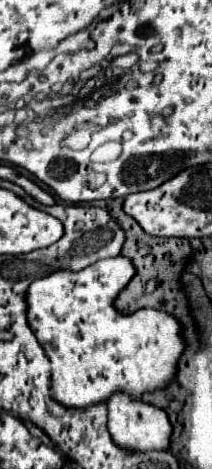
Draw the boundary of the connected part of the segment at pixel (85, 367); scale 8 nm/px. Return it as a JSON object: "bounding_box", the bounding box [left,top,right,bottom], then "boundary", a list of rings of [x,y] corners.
{"bounding_box":[26,255,186,409],"boundary":[[[118,255],[110,259],[100,259],[82,271],[54,271],[52,275],[30,283],[26,291],[28,325],[34,331],[42,349],[46,349],[46,357],[52,363],[50,391],[60,405],[72,409],[86,409],[108,401],[108,397],[116,391],[122,391],[132,397],[142,397],[144,393],[164,389],[176,375],[178,361],[186,349],[184,339],[180,335],[182,327],[178,319],[168,315],[166,311],[156,309],[140,309],[132,315],[122,315],[112,305],[116,295],[126,287],[126,283],[130,283],[132,277],[134,265],[124,255]]]}

